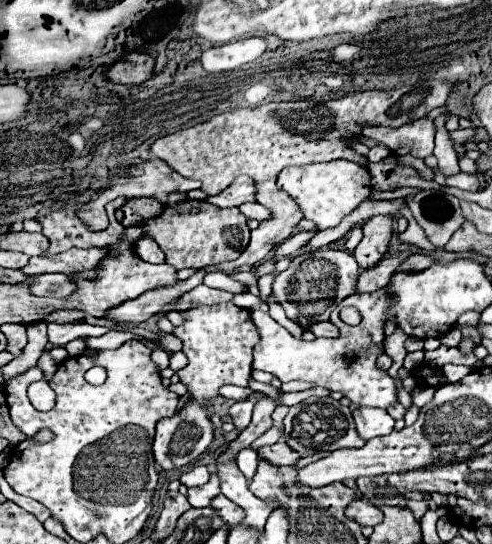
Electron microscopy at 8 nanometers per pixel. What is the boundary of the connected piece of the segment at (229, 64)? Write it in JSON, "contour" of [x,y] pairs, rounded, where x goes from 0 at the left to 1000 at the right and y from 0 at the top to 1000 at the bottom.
{"contour":[[[498,68],[457,83],[421,90],[409,101],[409,116],[425,134],[457,134],[486,127],[498,116],[514,116],[543,86],[539,68]]]}

